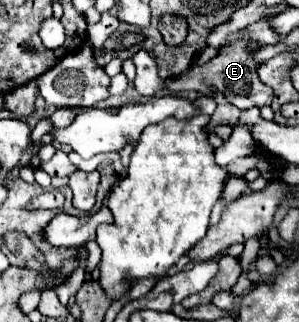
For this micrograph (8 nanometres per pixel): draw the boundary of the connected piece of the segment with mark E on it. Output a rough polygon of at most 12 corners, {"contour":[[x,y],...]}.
{"contour":[[240,38],[210,62],[168,78],[174,92],[214,86],[238,108],[272,102],[258,78],[256,40]]}

